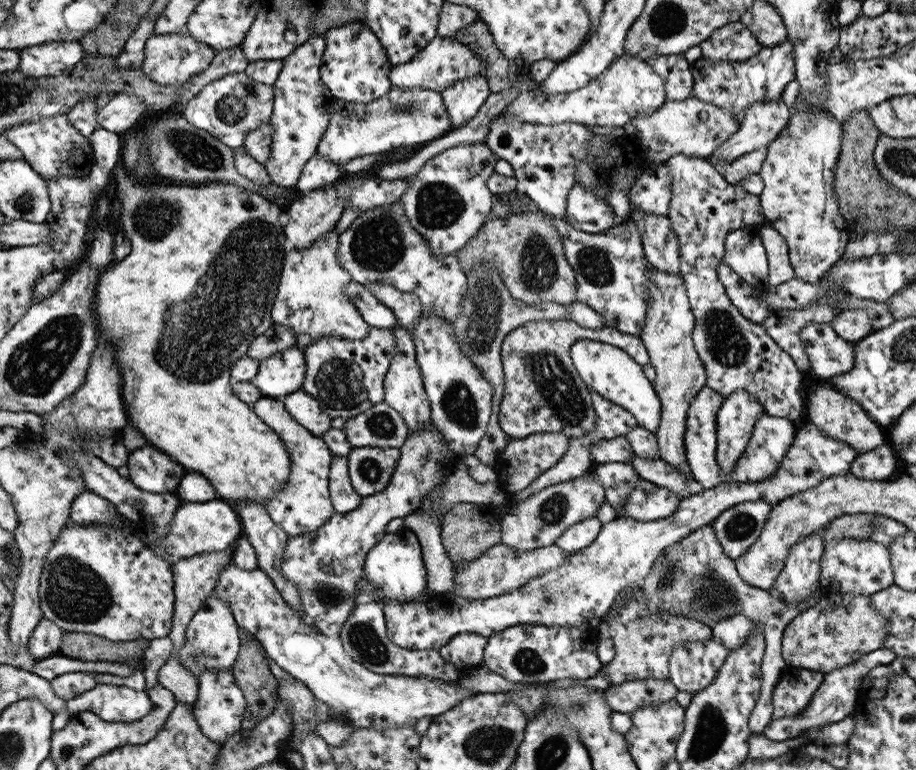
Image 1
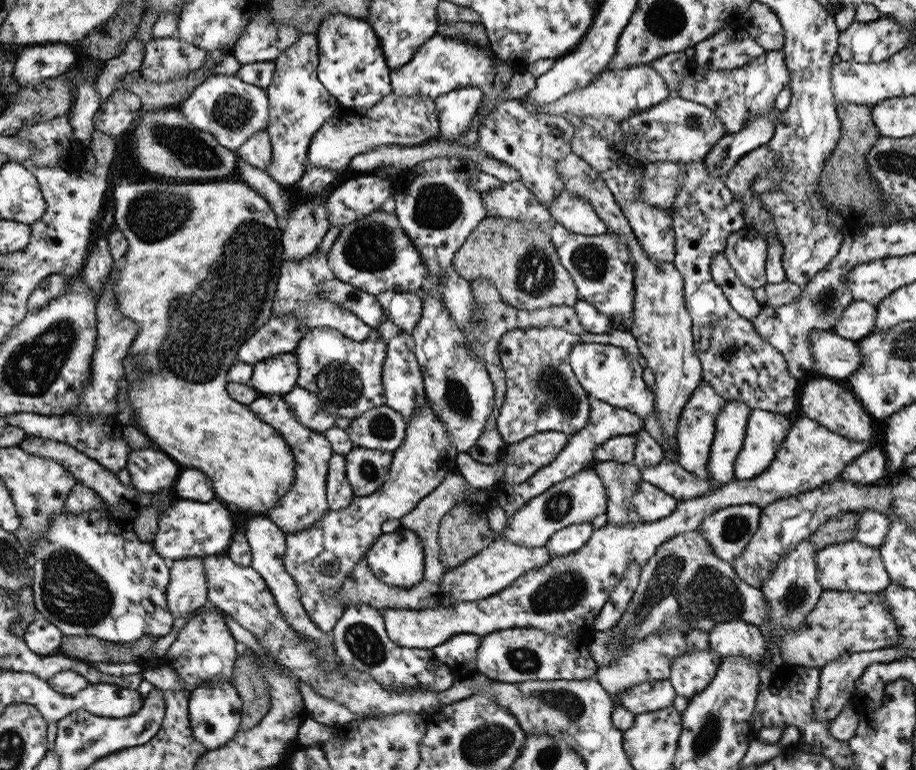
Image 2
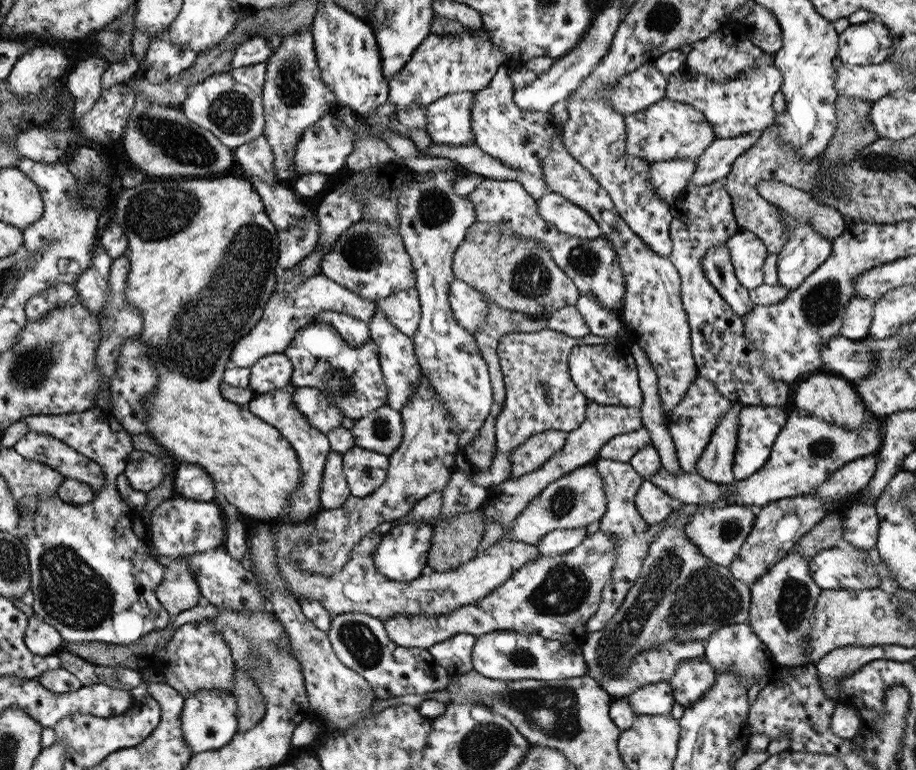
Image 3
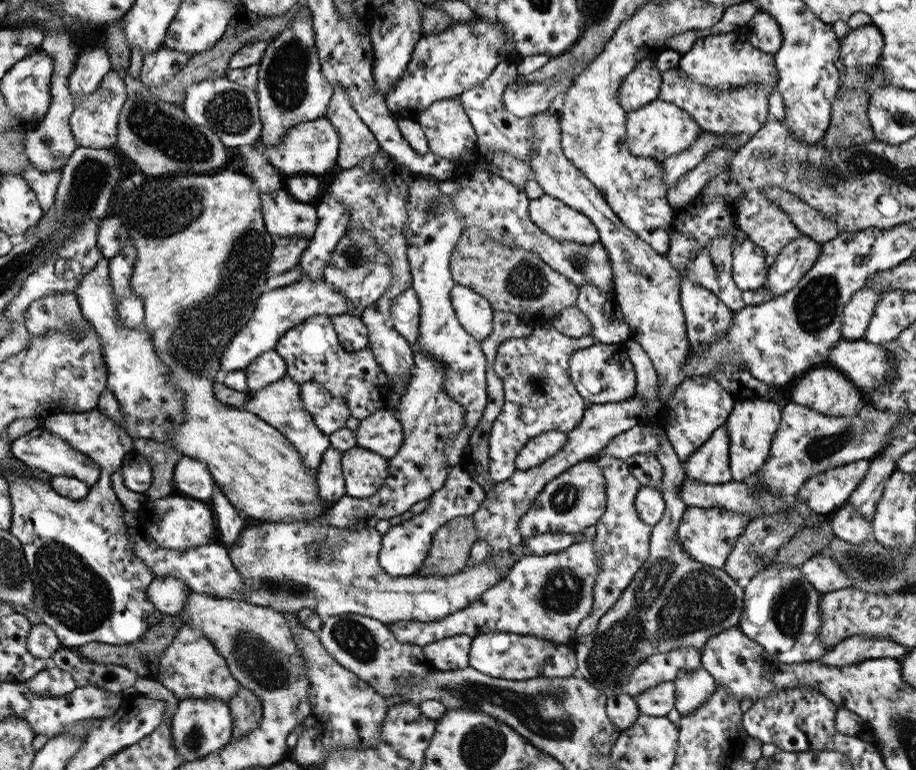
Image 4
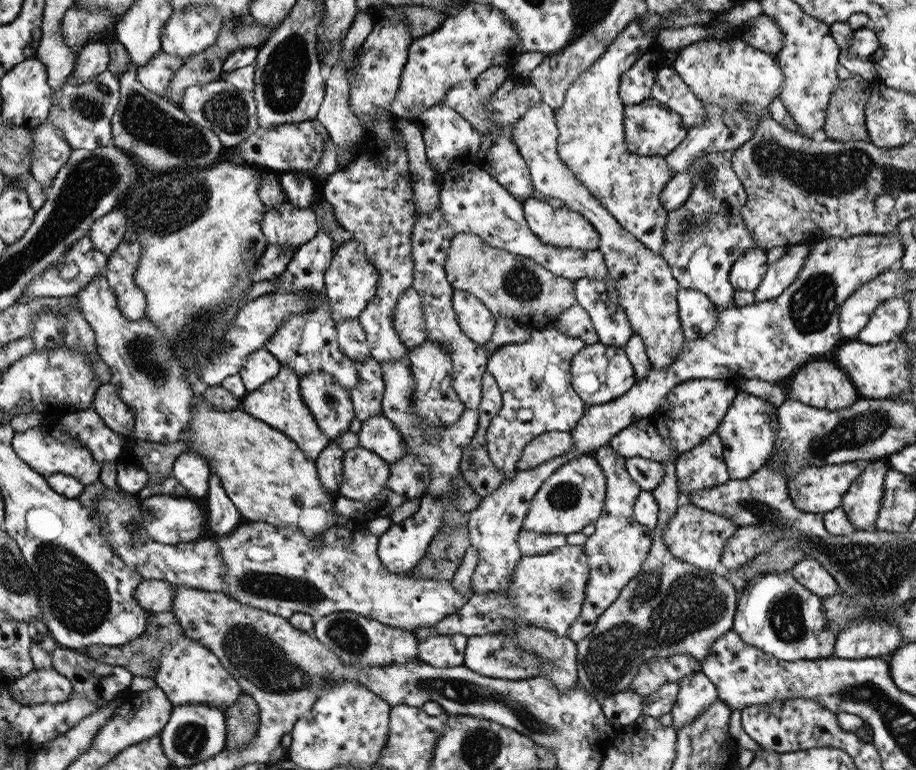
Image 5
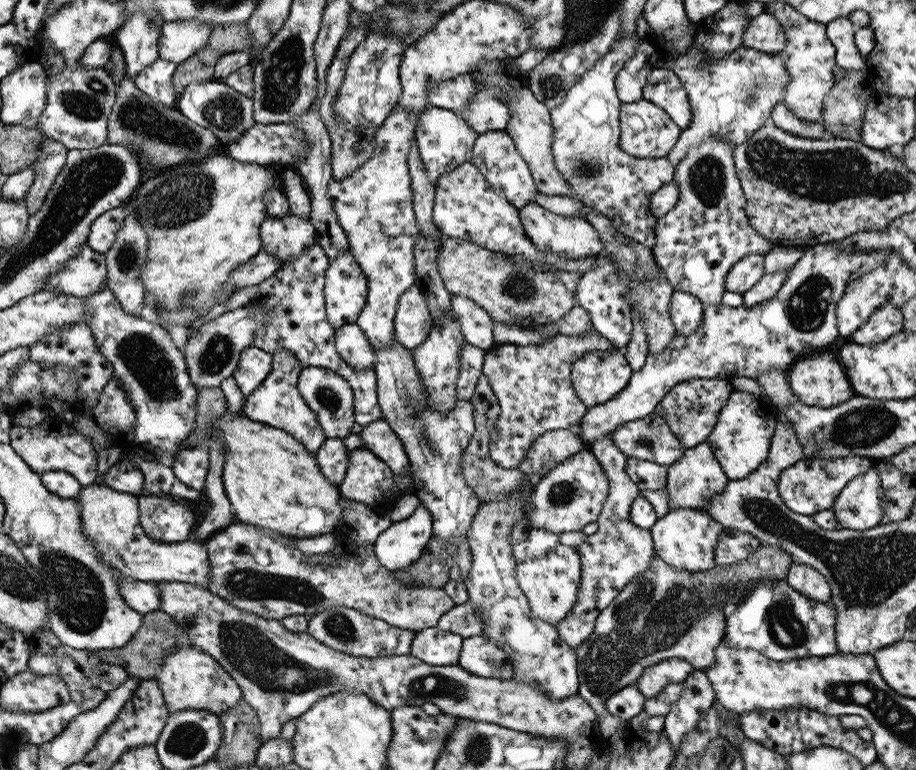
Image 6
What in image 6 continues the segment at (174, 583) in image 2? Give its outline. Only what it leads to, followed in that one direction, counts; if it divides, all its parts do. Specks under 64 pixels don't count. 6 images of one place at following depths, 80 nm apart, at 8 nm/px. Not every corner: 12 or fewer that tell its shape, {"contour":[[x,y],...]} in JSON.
{"contour":[[118,581],[119,593],[144,616],[160,610],[157,583]]}

